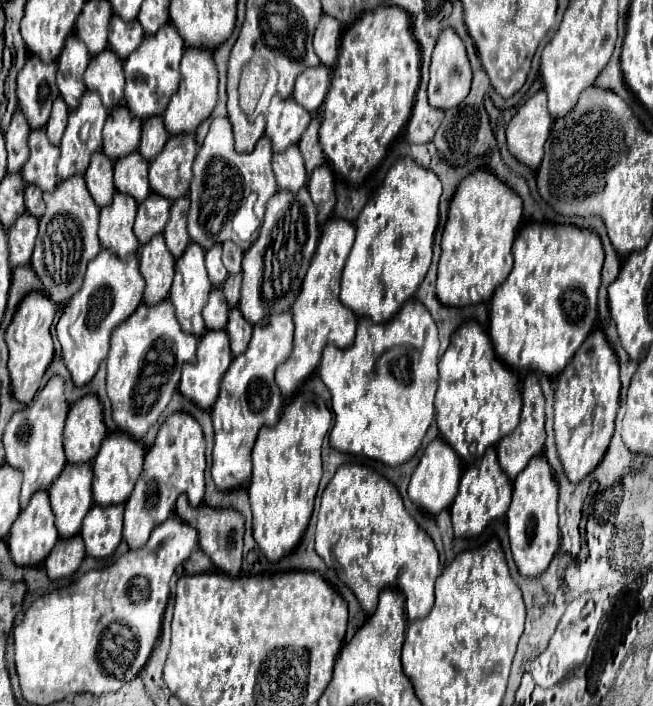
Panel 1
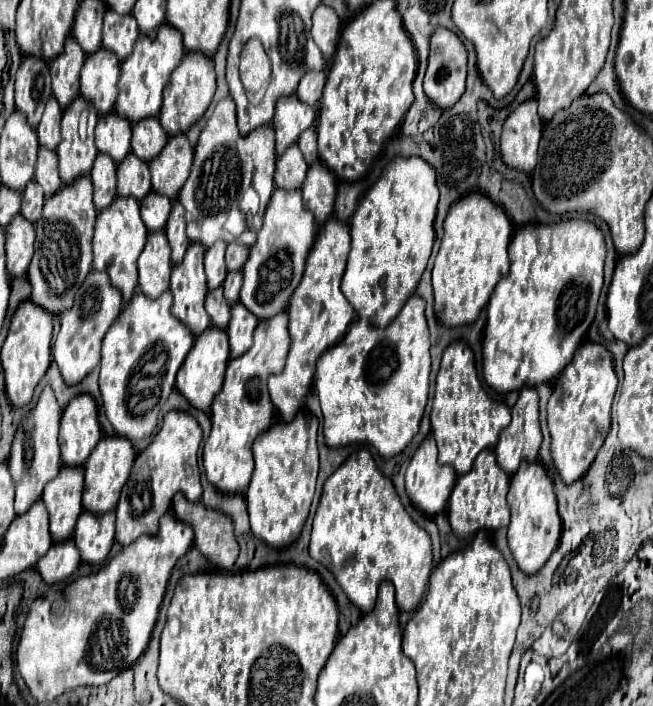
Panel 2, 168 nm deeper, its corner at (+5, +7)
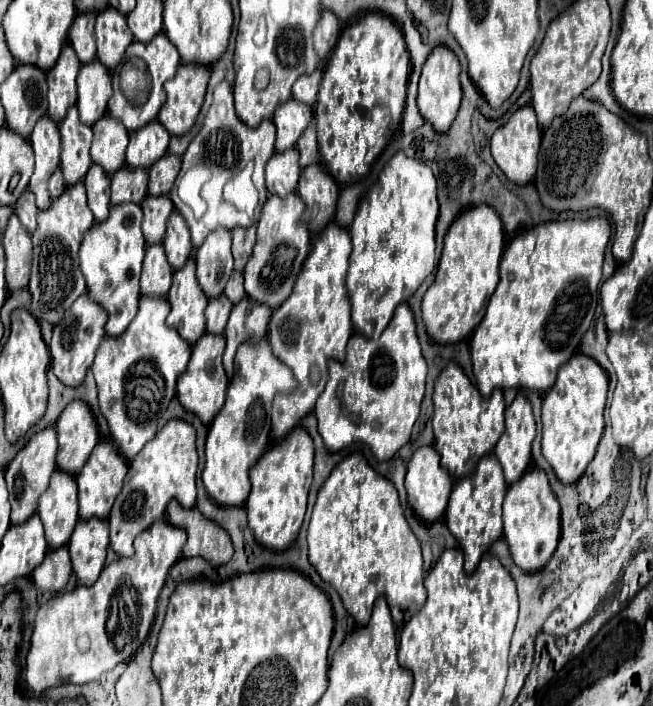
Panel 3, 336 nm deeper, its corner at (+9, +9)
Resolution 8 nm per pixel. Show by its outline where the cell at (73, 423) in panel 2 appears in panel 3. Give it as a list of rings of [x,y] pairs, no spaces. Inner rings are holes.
[[[72,401],[56,423],[58,455],[56,465],[76,475],[98,443],[98,427],[84,401]]]

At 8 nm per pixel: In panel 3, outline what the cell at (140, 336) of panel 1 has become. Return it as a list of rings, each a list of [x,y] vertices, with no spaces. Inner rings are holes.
[[[140,297],[140,309],[134,321],[120,337],[106,335],[98,345],[92,373],[98,385],[100,411],[108,421],[110,435],[124,457],[134,459],[142,447],[156,435],[158,419],[176,395],[176,379],[190,361],[190,343],[166,323],[170,303],[164,297]]]

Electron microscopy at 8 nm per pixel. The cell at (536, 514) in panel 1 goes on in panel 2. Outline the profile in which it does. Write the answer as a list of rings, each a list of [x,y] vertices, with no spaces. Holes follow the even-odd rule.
[[[522,463],[518,473],[510,481],[508,505],[512,511],[512,521],[508,527],[508,545],[512,549],[518,567],[526,575],[534,575],[544,567],[552,551],[558,547],[562,531],[562,519],[558,515],[554,485],[540,463],[528,463],[528,465]]]

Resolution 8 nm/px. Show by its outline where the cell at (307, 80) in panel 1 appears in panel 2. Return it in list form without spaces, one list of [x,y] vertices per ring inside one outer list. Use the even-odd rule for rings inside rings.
[[[308,71],[300,85],[298,85],[298,91],[296,91],[296,97],[310,105],[310,107],[318,107],[318,101],[322,97],[322,89],[324,89],[324,83],[326,83],[326,73],[324,71]]]

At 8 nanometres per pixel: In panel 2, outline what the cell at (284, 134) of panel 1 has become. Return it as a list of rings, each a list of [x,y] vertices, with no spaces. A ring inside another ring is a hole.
[[[296,95],[280,97],[274,111],[274,131],[276,131],[276,153],[282,155],[298,135],[308,129],[316,119],[316,111],[304,105]]]

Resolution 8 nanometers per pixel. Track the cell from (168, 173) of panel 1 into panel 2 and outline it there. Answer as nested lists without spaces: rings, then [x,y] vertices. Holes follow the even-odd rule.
[[[186,135],[170,137],[166,149],[150,161],[152,171],[152,191],[164,197],[176,199],[180,187],[186,183],[192,165],[192,147]]]

